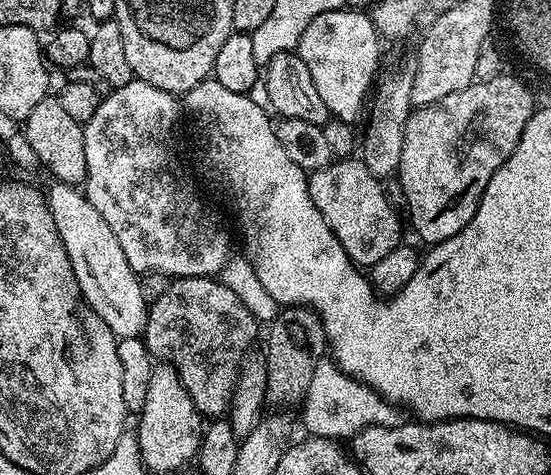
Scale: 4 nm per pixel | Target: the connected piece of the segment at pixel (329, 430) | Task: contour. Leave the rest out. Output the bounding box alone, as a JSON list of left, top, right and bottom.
[302,356,406,440]

